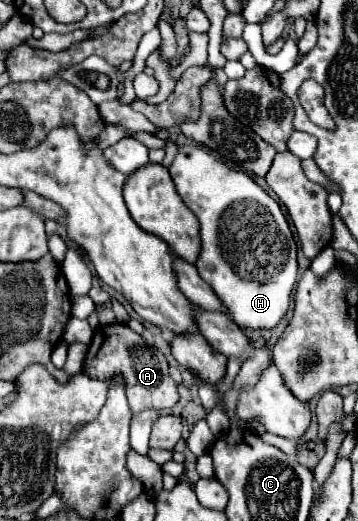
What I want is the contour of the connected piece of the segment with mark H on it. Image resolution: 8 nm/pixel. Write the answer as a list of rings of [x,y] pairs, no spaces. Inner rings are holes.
[[[181,146],[168,171],[178,195],[200,221],[202,253],[196,261],[200,277],[210,283],[214,293],[218,293],[220,301],[228,307],[230,317],[242,329],[274,329],[288,313],[292,289],[298,279],[298,245],[278,201],[256,185],[252,177],[230,169],[214,152],[203,146]]]

